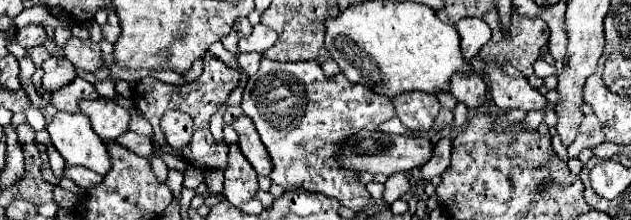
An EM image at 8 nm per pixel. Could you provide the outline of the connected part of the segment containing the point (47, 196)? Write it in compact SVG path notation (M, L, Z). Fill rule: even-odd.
M28 123L20 125L20 129L16 131L18 139L24 147L24 155L26 155L26 177L18 183L18 193L20 197L24 197L26 201L32 203L48 203L54 201L54 185L50 185L48 181L44 181L42 173L40 173L40 153L36 149L36 141L34 141L34 131Z

